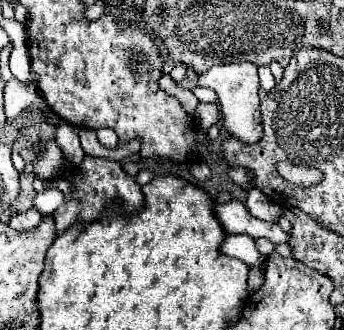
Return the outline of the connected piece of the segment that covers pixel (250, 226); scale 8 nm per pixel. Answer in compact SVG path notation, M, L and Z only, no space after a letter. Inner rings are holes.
M214 201L212 209L226 233L248 233L254 239L266 237L272 243L288 243L288 233L284 233L280 225L272 225L252 217L240 201L228 201L228 203Z

